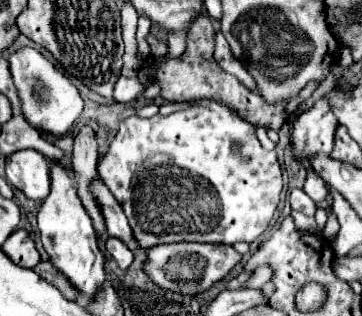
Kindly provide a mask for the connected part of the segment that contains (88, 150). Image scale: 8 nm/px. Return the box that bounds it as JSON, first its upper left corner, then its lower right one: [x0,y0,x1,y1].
[72,126,106,232]

